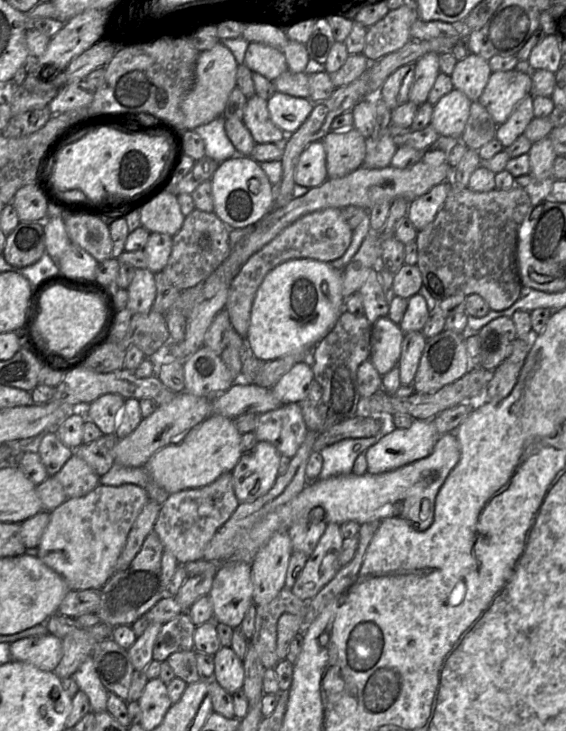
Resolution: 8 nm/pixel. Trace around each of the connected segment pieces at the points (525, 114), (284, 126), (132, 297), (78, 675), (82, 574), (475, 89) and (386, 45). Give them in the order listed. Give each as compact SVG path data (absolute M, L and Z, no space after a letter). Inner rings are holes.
M532 94L524 97L515 107L506 122L498 125L496 138L504 148L509 147L519 136L521 136L534 116Z
M275 92L267 100L272 122L286 136L296 131L311 113L314 103L309 98L299 98Z
M136 269L136 274L127 288L127 308L133 314L144 314L153 310L156 298L155 273L149 269Z
M89 656L72 676L81 691L87 694L91 711L94 713L107 711L108 690L102 684L96 665Z
M99 484L82 497L67 499L50 512L37 557L64 579L70 591L101 590L115 573L127 536L149 500L147 491L135 484Z
M469 53L463 60L457 61L450 78L454 89L460 90L470 99L470 101L474 102L478 101L482 95L491 73L488 61L476 54Z
M409 2L390 10L384 18L367 28L362 54L370 61L395 52L411 41L410 28L418 19L416 8Z

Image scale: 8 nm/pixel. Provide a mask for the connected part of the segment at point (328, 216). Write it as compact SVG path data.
M327 208L308 213L282 230L274 239L254 253L240 268L233 279L226 302L226 310L232 326L247 341L251 319L251 309L256 292L265 276L276 266L293 259L311 258L332 262L340 258L348 249L353 230L346 223L342 208Z

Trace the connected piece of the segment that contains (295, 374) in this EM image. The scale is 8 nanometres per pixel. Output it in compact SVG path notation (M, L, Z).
M301 361L280 378L272 392L284 405L297 404L308 401L307 396L313 381L313 371L309 362Z

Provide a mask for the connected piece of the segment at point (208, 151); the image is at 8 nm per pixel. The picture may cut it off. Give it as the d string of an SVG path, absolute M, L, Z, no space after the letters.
M220 116L193 130L204 141L205 156L221 163L237 154L237 150L225 131L225 118Z

